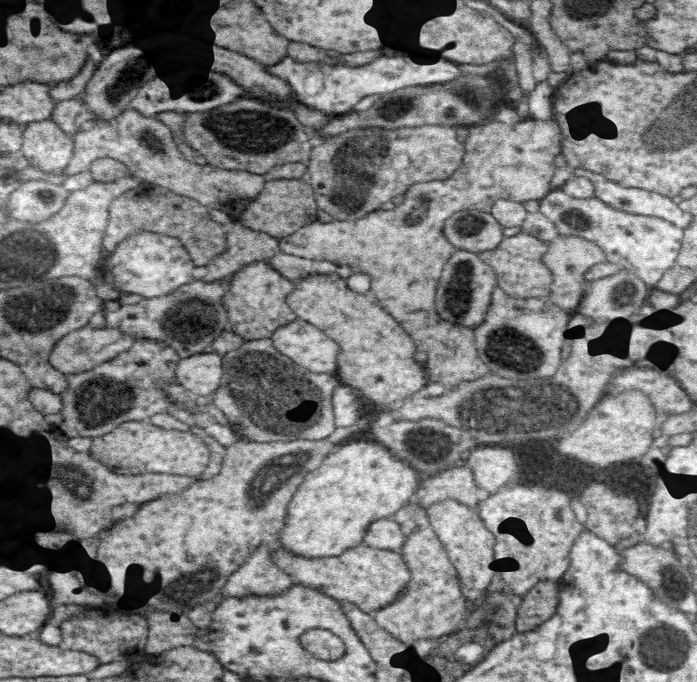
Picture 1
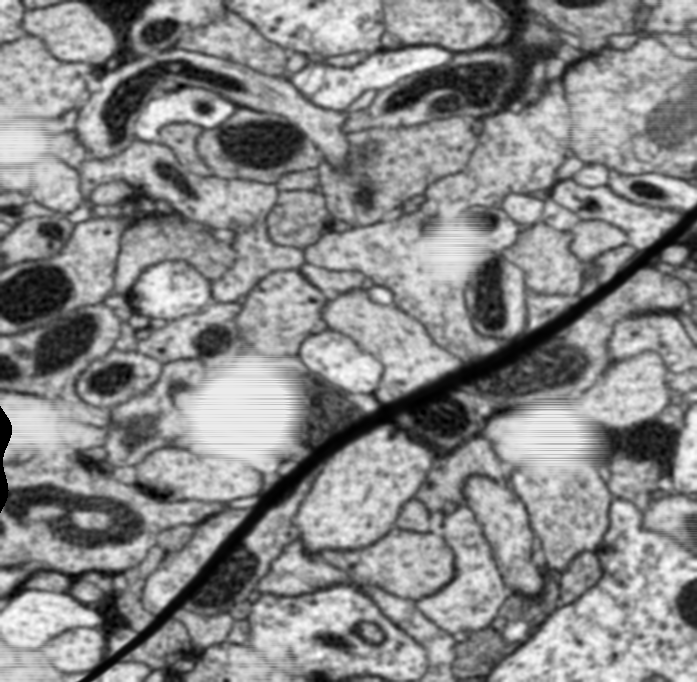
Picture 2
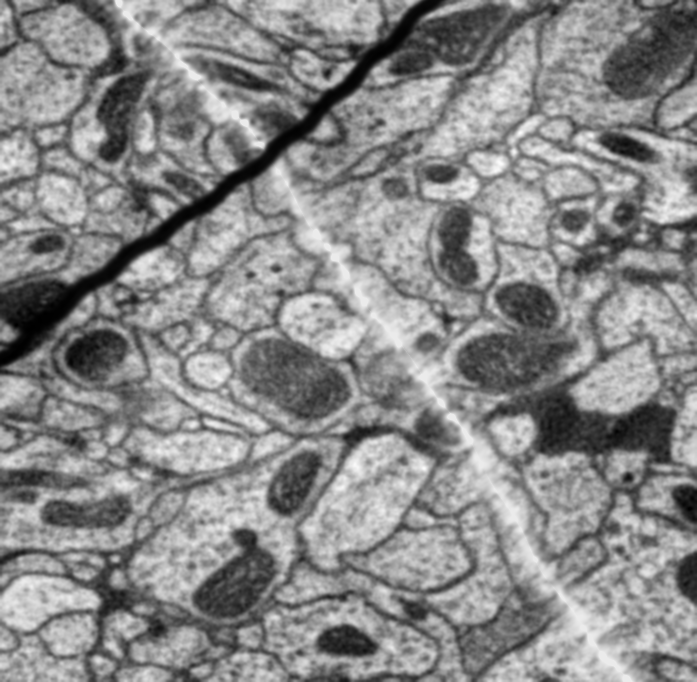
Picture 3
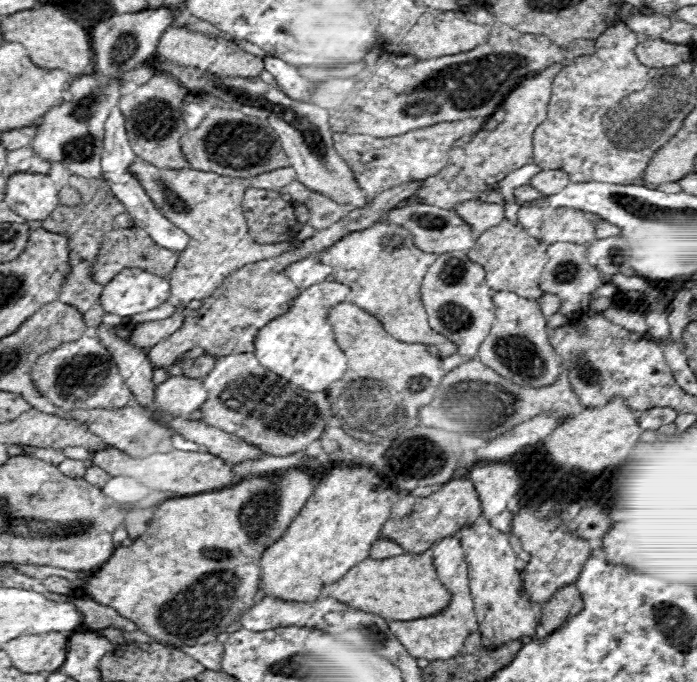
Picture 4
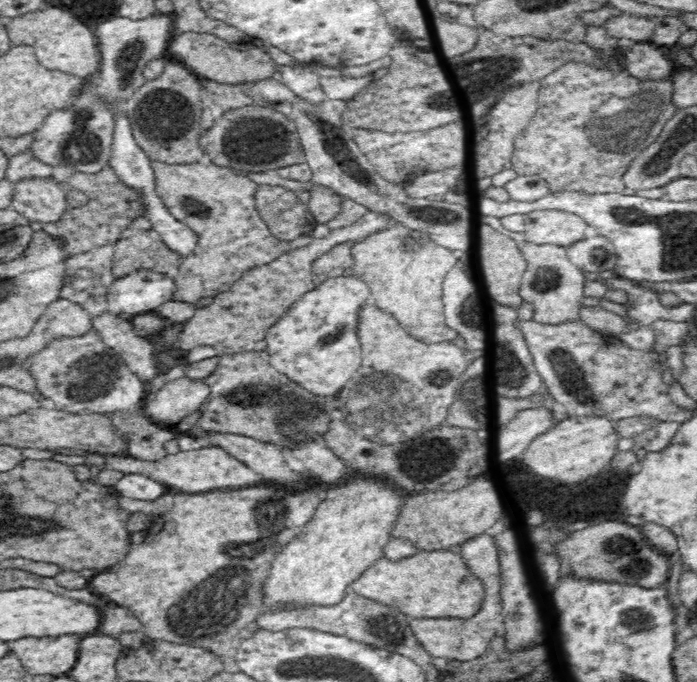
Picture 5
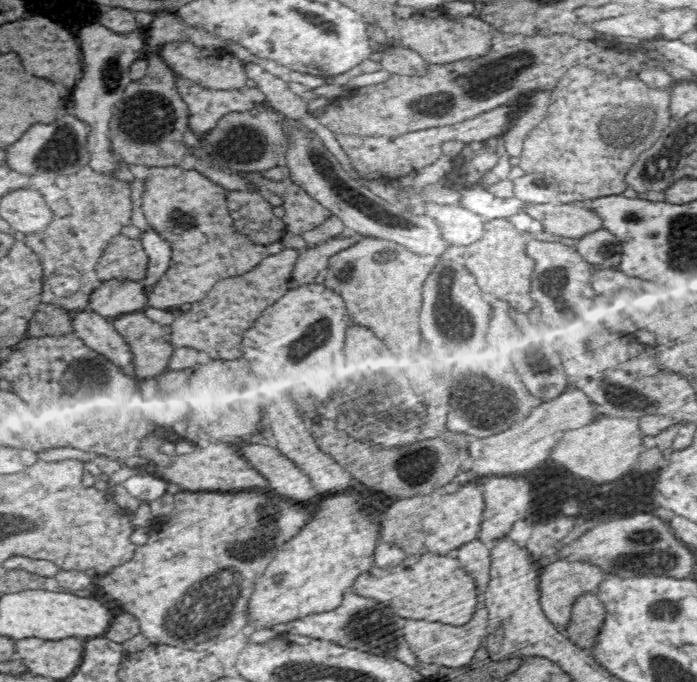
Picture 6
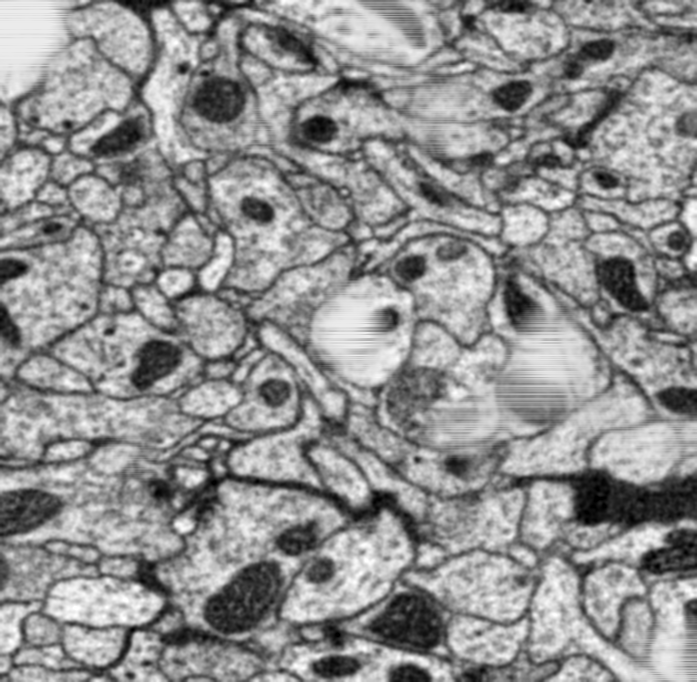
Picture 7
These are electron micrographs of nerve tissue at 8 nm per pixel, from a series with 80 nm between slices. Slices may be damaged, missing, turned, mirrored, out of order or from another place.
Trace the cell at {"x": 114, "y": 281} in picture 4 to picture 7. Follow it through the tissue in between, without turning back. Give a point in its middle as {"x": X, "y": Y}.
{"x": 175, "y": 283}

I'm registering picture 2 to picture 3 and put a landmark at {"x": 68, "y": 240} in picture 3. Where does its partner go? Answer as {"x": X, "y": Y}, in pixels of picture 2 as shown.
{"x": 63, "y": 232}

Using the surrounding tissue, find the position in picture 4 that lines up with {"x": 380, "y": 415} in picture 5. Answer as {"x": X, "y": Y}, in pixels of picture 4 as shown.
{"x": 367, "y": 418}

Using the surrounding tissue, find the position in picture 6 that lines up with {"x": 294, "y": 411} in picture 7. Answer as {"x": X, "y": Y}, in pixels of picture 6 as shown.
{"x": 247, "y": 419}

